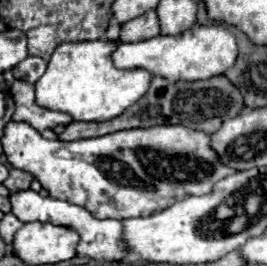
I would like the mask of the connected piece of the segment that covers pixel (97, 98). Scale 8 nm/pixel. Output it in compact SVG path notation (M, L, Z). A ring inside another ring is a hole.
M118 41L60 43L46 73L36 83L36 103L44 109L64 111L74 121L108 121L122 115L150 89L152 73L146 69L118 69L112 61L116 49Z

